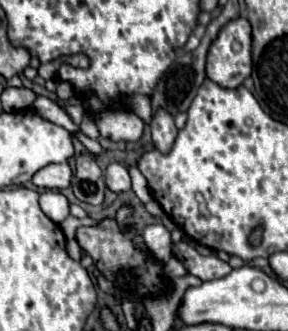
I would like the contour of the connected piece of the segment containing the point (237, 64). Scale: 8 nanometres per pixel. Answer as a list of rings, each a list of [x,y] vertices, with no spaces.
[[[248,19],[228,21],[212,41],[206,57],[206,75],[226,89],[242,85],[252,73],[252,29]]]

